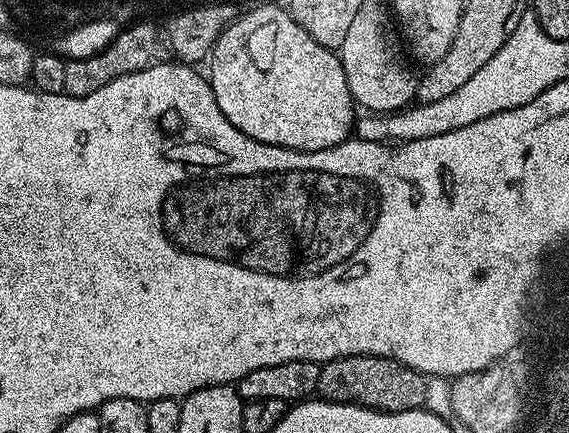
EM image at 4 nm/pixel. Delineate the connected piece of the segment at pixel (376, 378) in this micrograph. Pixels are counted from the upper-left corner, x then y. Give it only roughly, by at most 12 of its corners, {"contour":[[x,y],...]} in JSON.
{"contour":[[395,359],[322,364],[328,403],[386,411],[426,406],[427,376]]}

